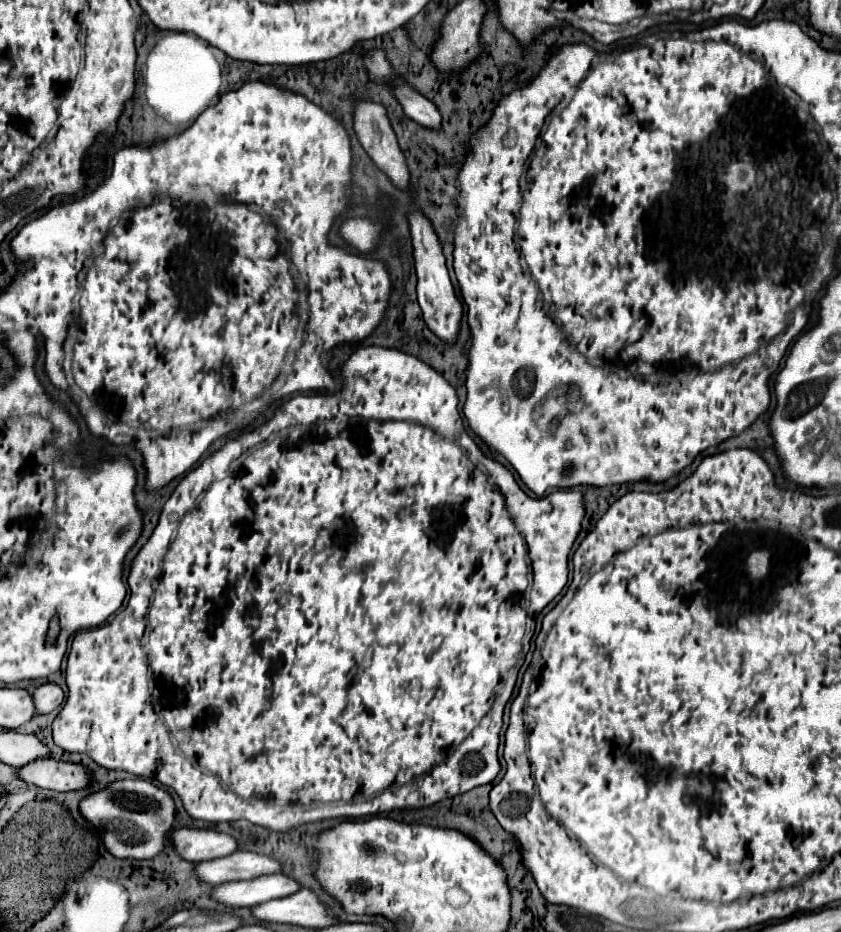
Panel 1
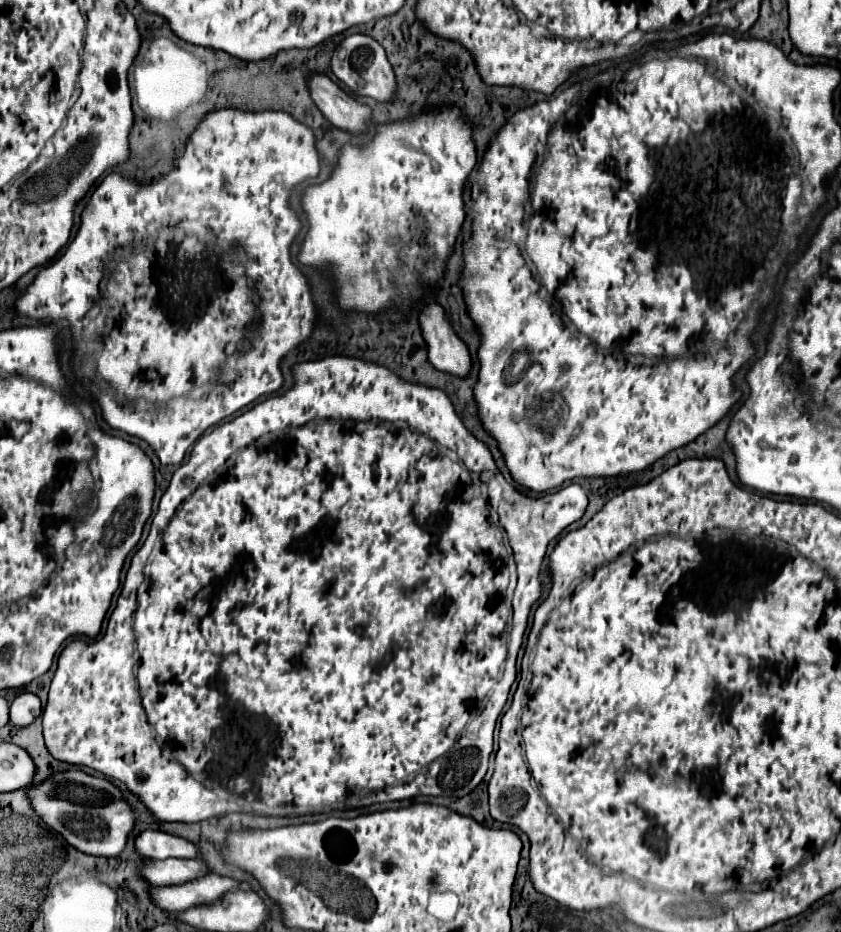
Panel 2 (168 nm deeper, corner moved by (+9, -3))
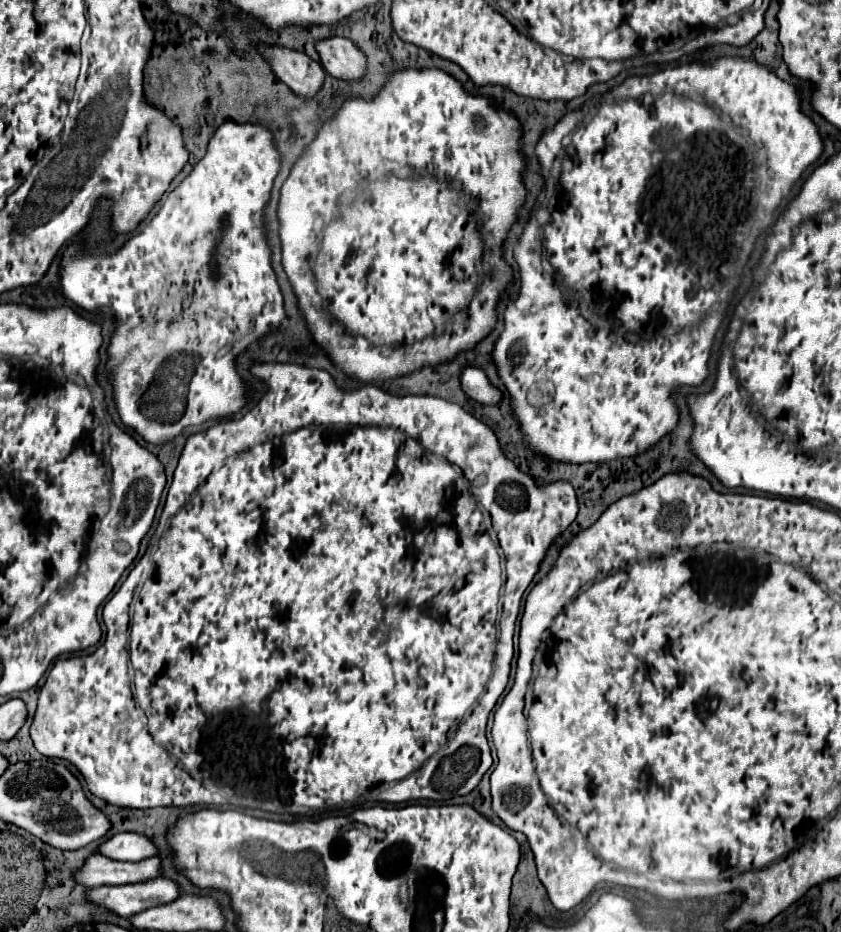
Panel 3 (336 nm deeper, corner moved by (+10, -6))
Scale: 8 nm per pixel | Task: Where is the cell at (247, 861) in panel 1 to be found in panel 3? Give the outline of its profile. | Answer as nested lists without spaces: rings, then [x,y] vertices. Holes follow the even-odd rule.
[[[101,854],[89,856],[81,868],[73,872],[73,880],[81,886],[95,888],[95,886],[117,886],[117,884],[133,884],[145,882],[159,876],[159,858],[145,858],[139,862],[119,862],[109,860]]]

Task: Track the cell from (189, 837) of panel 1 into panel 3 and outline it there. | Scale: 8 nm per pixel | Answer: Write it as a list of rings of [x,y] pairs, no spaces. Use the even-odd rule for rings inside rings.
[[[121,832],[115,834],[113,838],[109,838],[107,842],[103,842],[97,848],[99,854],[103,854],[105,858],[111,860],[143,860],[143,858],[151,858],[157,854],[155,844],[143,836],[143,834],[135,834],[135,832]]]

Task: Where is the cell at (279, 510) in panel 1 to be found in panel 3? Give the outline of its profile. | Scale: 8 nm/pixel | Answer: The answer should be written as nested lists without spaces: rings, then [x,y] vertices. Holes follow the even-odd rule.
[[[279,362],[253,364],[251,374],[267,386],[265,394],[255,404],[255,408],[247,410],[247,414],[243,414],[241,418],[221,420],[219,424],[203,432],[191,434],[187,438],[161,514],[161,520],[169,520],[169,522],[159,540],[151,539],[146,553],[141,558],[141,560],[144,558],[143,568],[147,571],[151,570],[151,574],[149,576],[145,574],[141,578],[141,574],[137,574],[137,568],[131,570],[123,586],[105,604],[103,608],[103,622],[107,626],[105,644],[101,644],[97,652],[91,656],[57,660],[55,666],[51,668],[43,688],[39,690],[37,710],[33,716],[33,724],[29,728],[33,746],[37,748],[39,754],[47,758],[69,760],[81,772],[93,796],[123,808],[231,804],[241,808],[259,808],[275,814],[307,816],[315,810],[325,812],[333,808],[335,810],[357,808],[365,802],[399,804],[411,798],[445,802],[449,798],[469,794],[493,764],[491,750],[485,738],[485,726],[487,726],[489,712],[493,710],[497,698],[503,694],[508,684],[511,658],[513,658],[513,632],[521,608],[521,596],[527,590],[527,586],[533,582],[549,546],[557,540],[557,536],[561,536],[567,530],[567,526],[577,516],[579,506],[577,506],[577,496],[573,486],[565,480],[549,482],[543,486],[537,484],[537,480],[531,474],[519,470],[515,462],[503,454],[499,438],[491,426],[473,418],[459,404],[447,402],[443,398],[435,398],[435,396],[401,398],[401,396],[391,396],[373,384],[367,384],[351,392],[339,392],[339,390],[333,392],[333,378],[325,370],[315,370],[315,368],[295,366],[295,364],[279,364]],[[329,424],[343,424],[343,426],[329,426]],[[405,438],[413,438],[413,442],[421,442],[421,446],[425,446],[429,454],[441,454],[443,458],[431,456],[431,462],[409,462],[409,466],[401,466],[401,462],[397,462],[397,454],[401,454],[401,446],[409,446]],[[451,462],[461,468],[461,472],[465,474],[465,478],[469,478],[469,482],[463,478],[463,474],[459,474],[453,468]],[[469,484],[473,494],[469,492]],[[477,504],[481,504],[491,514],[489,522],[484,522],[485,514],[483,512],[481,514]],[[499,546],[503,548],[505,560]],[[504,563],[507,568],[507,590],[503,596],[503,612],[499,618],[499,640],[497,640],[499,588],[501,582],[504,586],[506,580],[506,577],[503,577],[504,566],[501,566]],[[391,606],[405,606],[405,608],[391,608]],[[129,612],[133,614],[131,614],[131,636],[127,638]],[[127,640],[131,646],[131,656],[129,656]],[[357,642],[359,642],[359,656],[357,652],[355,654],[351,652],[351,648],[357,648]],[[495,648],[497,648],[497,658],[495,658]],[[343,662],[347,662],[347,666],[343,666]],[[131,666],[135,668],[133,680],[129,670]],[[491,670],[493,670],[492,674]],[[487,680],[489,680],[488,684]],[[477,698],[479,698],[477,706],[473,708],[471,714],[467,714],[467,710],[475,704]],[[149,734],[153,740],[149,740]]]

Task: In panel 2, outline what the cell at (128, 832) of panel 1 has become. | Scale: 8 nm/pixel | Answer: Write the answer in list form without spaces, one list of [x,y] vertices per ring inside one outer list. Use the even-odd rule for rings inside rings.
[[[80,769],[54,773],[48,781],[44,781],[42,785],[30,789],[30,799],[32,799],[32,809],[46,821],[46,825],[52,831],[62,835],[72,847],[76,847],[76,849],[80,849],[82,853],[88,853],[88,855],[118,857],[124,851],[130,835],[134,833],[136,811],[124,799],[124,793],[116,785],[112,785],[108,779],[92,777],[92,775],[88,775],[88,773],[80,771]]]

